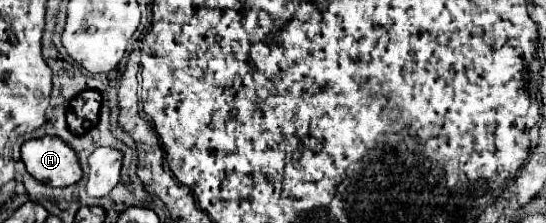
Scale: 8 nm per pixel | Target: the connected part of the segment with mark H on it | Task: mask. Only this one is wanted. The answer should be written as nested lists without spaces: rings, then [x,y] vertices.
[[[56,136],[24,142],[22,162],[32,178],[52,188],[66,188],[82,178],[76,152]]]

